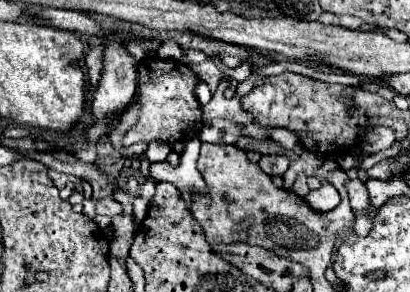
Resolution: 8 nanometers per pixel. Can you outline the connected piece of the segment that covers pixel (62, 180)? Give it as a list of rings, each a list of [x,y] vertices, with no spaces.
[[[48,169],[48,177],[52,179],[52,183],[54,183],[58,189],[80,185],[80,179],[78,179],[78,177],[74,177],[74,175],[64,175],[64,173],[58,173],[58,171],[54,171],[54,169]]]

